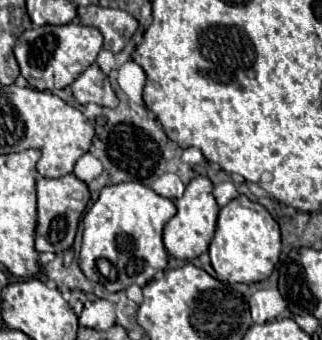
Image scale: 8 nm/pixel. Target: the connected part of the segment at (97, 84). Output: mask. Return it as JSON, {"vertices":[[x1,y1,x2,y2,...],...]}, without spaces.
{"vertices":[[98,64,88,66,74,82,72,82,72,94,78,104,98,104,106,108,116,108,118,98,110,86,108,76,98,68]]}

